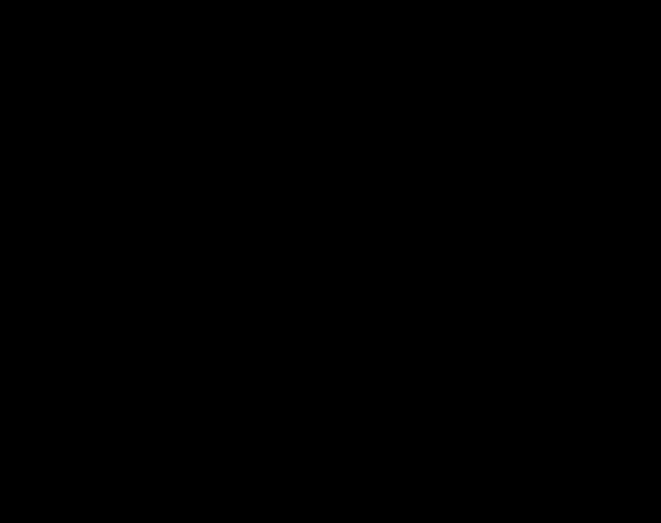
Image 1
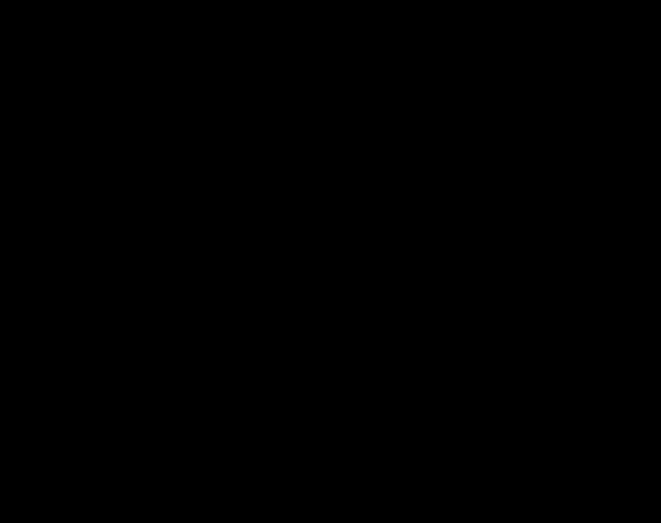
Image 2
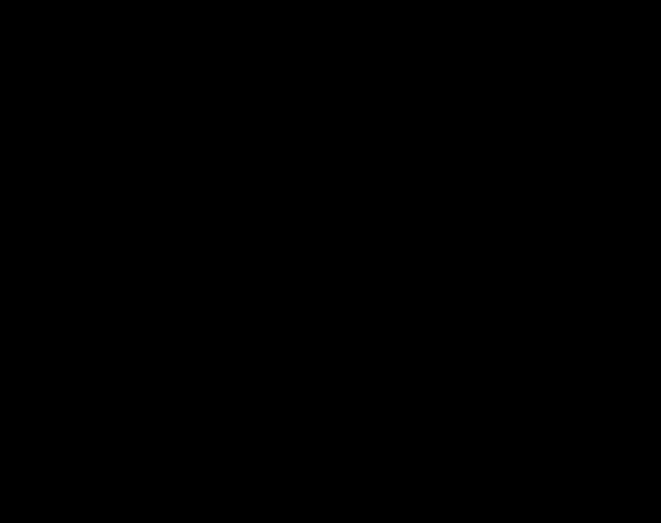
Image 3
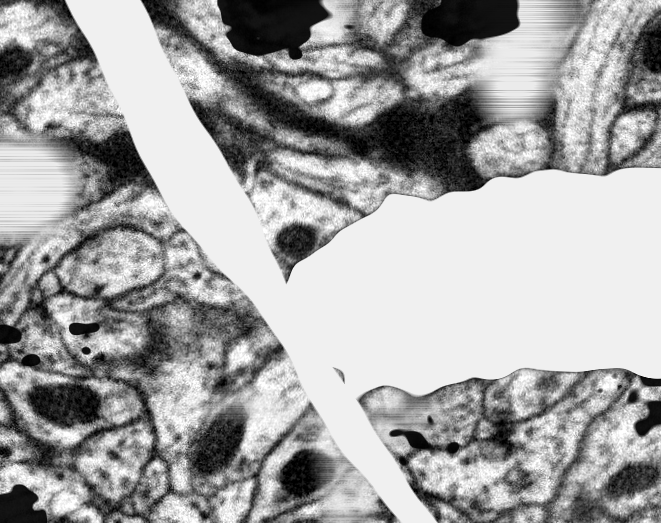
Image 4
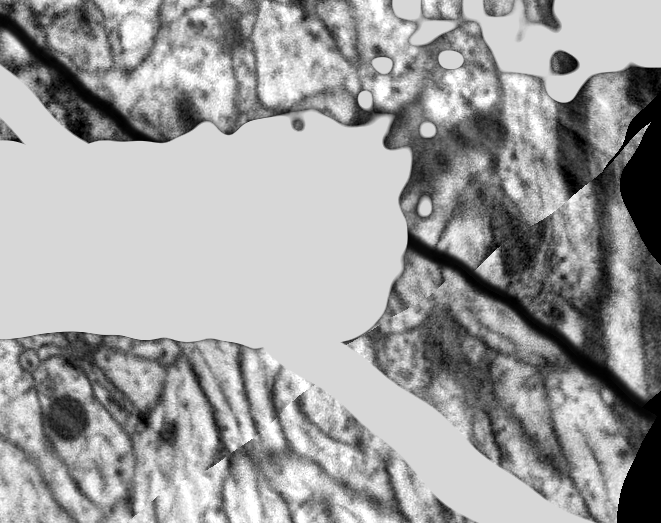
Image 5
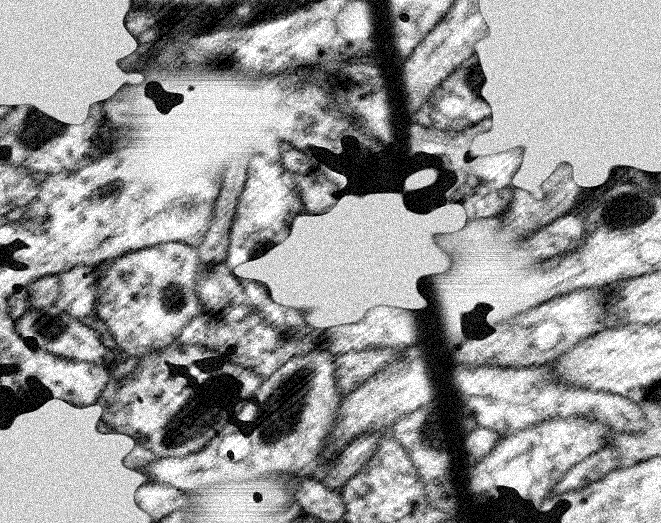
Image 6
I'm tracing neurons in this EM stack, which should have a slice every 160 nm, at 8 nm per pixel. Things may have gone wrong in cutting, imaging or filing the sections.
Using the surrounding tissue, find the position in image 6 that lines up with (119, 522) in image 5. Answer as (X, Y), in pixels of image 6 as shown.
(573, 444)

